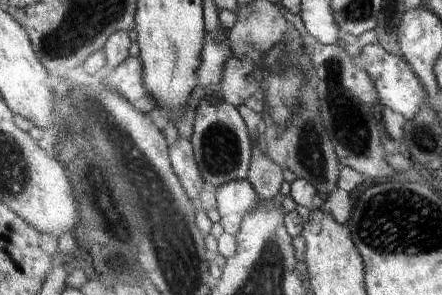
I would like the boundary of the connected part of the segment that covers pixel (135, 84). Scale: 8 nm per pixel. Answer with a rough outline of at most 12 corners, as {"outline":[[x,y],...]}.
{"outline":[[129,56],[102,79],[102,87],[137,111],[155,107],[143,86],[143,65]]}

